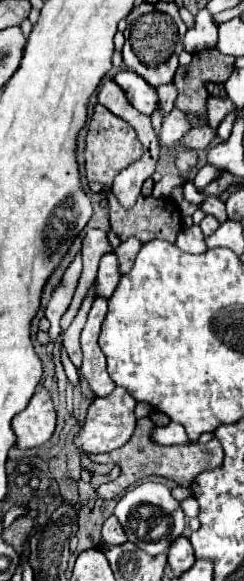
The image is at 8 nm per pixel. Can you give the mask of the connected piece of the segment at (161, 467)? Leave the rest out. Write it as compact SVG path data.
M140 418L136 422L132 438L124 446L120 446L118 450L106 452L106 454L90 454L92 462L114 462L114 464L120 464L120 468L122 468L122 474L116 480L112 480L108 484L102 484L96 490L96 494L102 500L112 500L120 492L124 492L128 486L136 484L138 480L148 478L148 476L162 476L162 478L168 478L168 480L172 480L172 482L188 488L192 484L192 480L200 472L212 470L212 468L216 468L216 466L222 464L224 450L222 450L220 442L216 438L212 438L208 444L190 442L190 444L182 444L182 446L160 446L160 444L154 444L150 440L150 432L152 432L152 420L150 418Z

